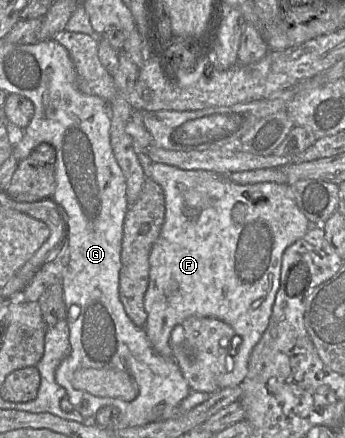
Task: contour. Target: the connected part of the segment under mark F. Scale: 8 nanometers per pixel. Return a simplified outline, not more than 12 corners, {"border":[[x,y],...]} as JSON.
{"border":[[152,162],[165,220],[144,329],[189,317],[239,336],[237,386],[283,253],[309,229],[288,184]]}

